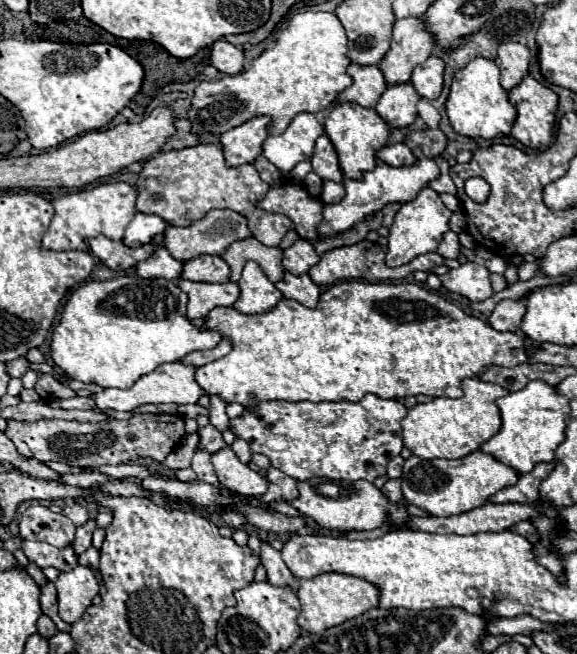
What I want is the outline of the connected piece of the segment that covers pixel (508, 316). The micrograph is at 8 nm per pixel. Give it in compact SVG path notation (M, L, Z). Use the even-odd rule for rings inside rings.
M505 299L497 303L495 311L489 315L489 325L497 331L517 331L527 307L523 301L513 301Z

